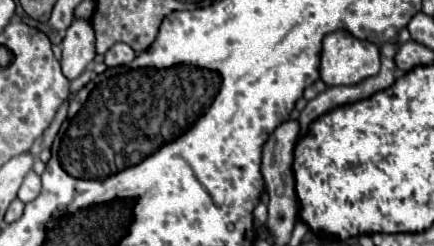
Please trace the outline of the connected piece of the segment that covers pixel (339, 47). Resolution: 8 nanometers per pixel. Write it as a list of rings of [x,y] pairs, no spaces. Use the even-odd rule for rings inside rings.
[[[343,29],[325,35],[321,51],[321,79],[327,85],[351,85],[377,73],[377,45],[361,41]]]

